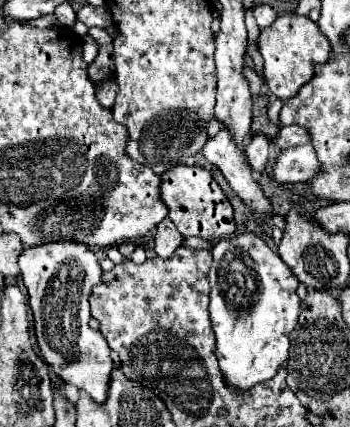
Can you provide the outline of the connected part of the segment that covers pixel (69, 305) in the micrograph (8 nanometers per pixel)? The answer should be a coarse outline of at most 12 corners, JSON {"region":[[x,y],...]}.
{"region":[[83,243],[23,249],[41,357],[107,399],[115,359],[89,327],[99,259]]}

